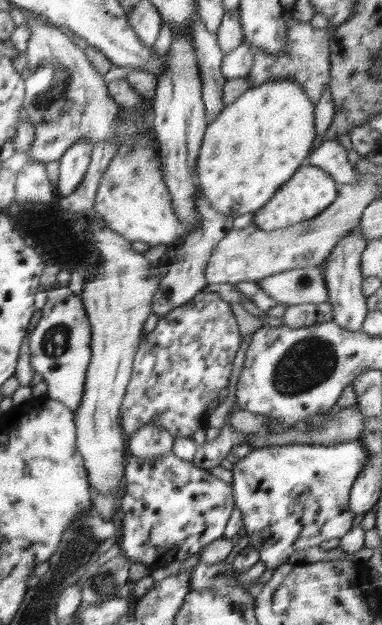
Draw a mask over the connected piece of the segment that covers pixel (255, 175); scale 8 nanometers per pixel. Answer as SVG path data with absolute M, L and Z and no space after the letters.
M288 80L272 81L249 88L224 107L221 114L208 123L196 167L199 190L209 200L209 205L214 210L234 218L262 208L276 191L294 176L294 172L308 156L312 140L317 136L314 109L315 102L304 92L302 85Z

